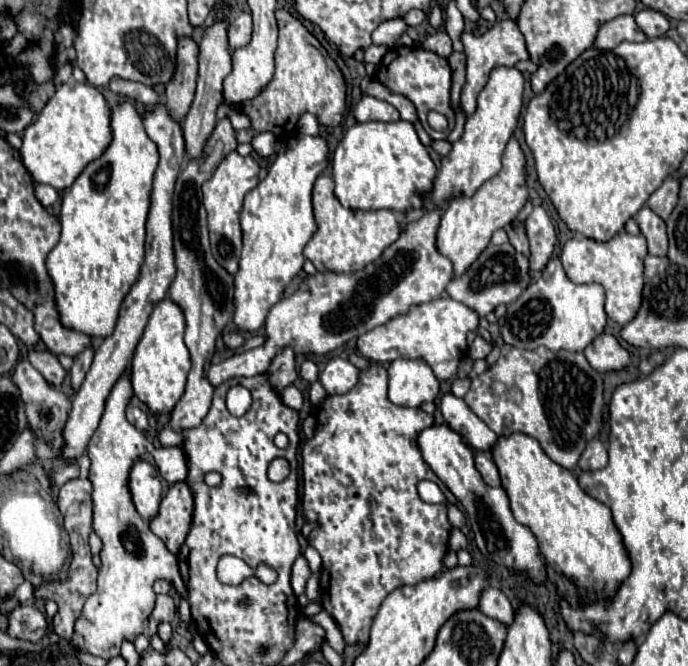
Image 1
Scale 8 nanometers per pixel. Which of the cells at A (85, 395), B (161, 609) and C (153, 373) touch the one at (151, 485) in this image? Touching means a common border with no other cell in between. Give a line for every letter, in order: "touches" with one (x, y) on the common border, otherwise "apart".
A: apart
B: apart
C: apart

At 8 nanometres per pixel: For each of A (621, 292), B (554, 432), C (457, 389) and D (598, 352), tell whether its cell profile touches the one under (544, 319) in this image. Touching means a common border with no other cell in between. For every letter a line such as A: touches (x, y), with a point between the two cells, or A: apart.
A: touches (584, 283)
B: touches (542, 345)
C: apart
D: touches (591, 341)

